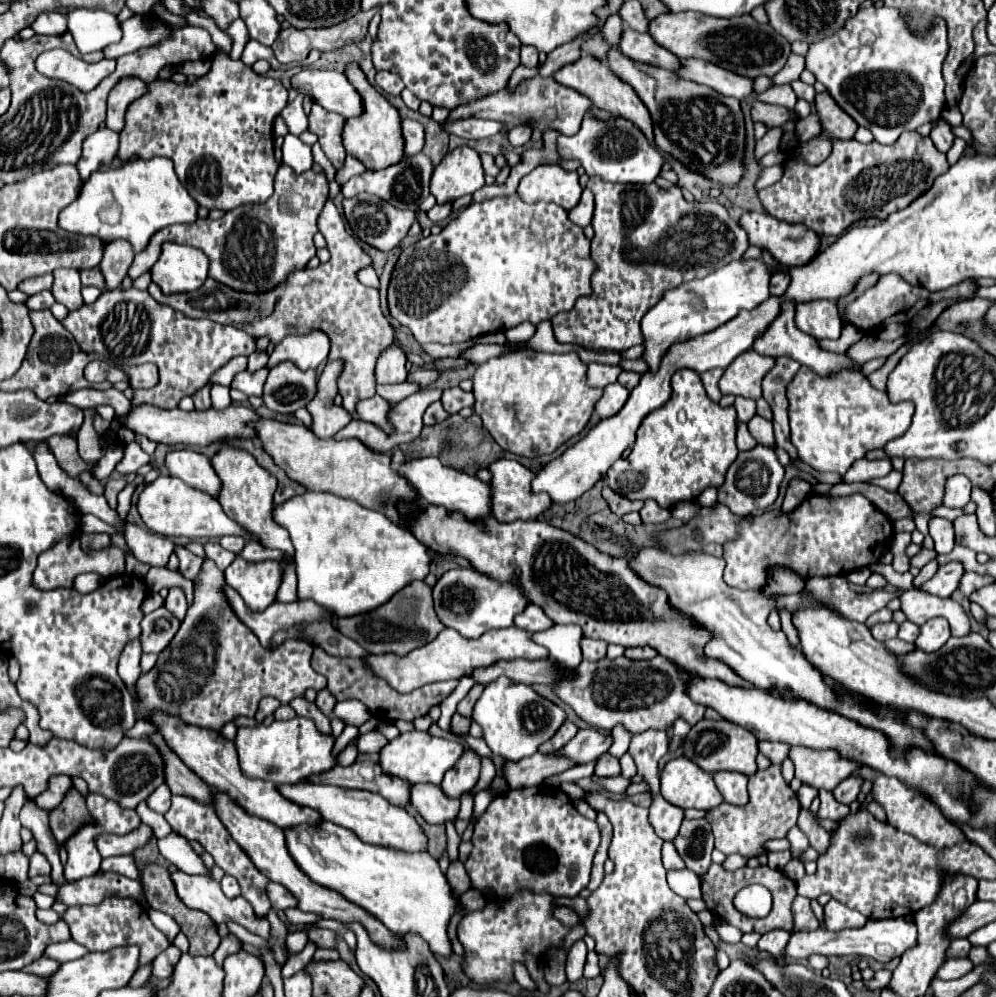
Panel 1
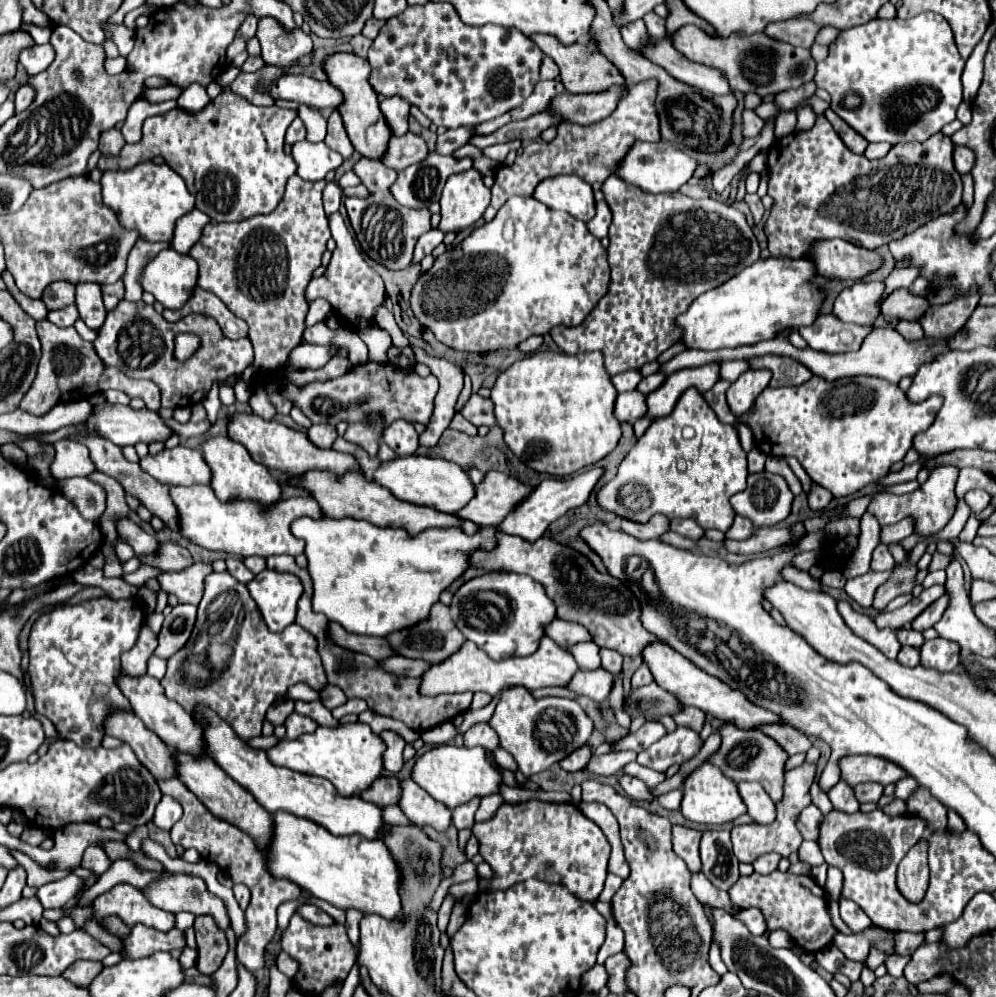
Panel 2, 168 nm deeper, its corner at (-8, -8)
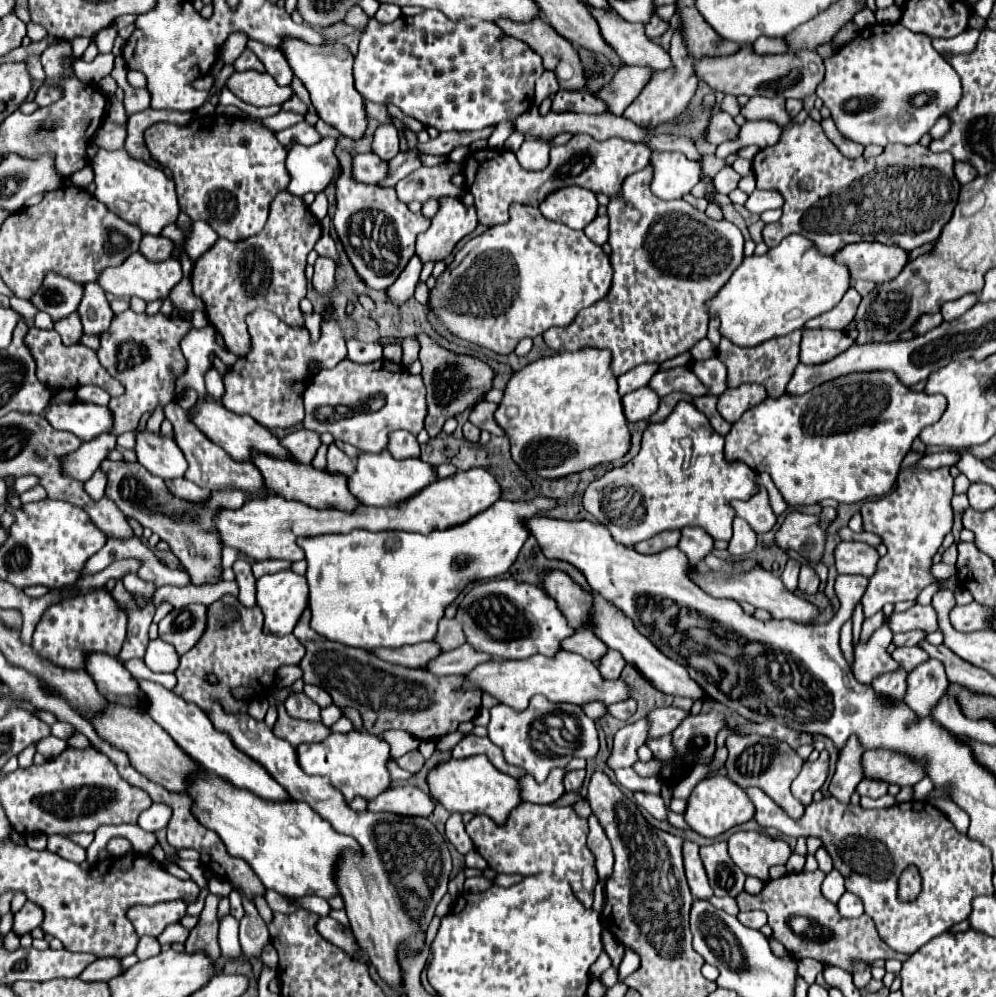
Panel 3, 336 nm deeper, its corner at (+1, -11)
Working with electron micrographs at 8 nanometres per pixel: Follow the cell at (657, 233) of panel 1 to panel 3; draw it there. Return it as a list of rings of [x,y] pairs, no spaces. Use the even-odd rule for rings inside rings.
[[[650,167],[638,171],[638,173],[632,173],[630,177],[624,179],[618,195],[610,197],[610,203],[608,203],[608,217],[610,217],[610,237],[608,237],[608,243],[612,247],[612,253],[610,253],[610,265],[614,269],[614,279],[612,279],[612,287],[608,291],[608,295],[598,301],[598,305],[592,305],[588,309],[584,309],[582,313],[578,313],[578,317],[572,321],[572,325],[568,327],[554,327],[554,329],[548,329],[544,333],[544,341],[550,349],[554,351],[578,351],[578,349],[584,349],[584,347],[606,347],[612,351],[612,357],[614,357],[614,375],[624,375],[626,371],[642,365],[642,363],[662,363],[674,355],[680,355],[684,351],[688,351],[696,341],[704,339],[706,337],[706,331],[708,331],[708,317],[706,317],[706,309],[702,309],[704,301],[708,301],[710,297],[714,297],[714,293],[718,293],[718,289],[730,279],[730,275],[734,273],[734,269],[742,263],[744,259],[744,237],[740,233],[740,229],[726,221],[726,219],[712,219],[708,217],[706,213],[694,209],[690,203],[686,203],[684,199],[674,199],[674,201],[664,201],[664,199],[658,199],[650,193]]]

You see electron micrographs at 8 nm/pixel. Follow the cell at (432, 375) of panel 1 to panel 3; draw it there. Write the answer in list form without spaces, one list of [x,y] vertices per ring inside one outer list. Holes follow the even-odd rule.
[[[378,359],[366,365],[340,361],[334,369],[322,369],[310,381],[304,393],[304,429],[332,433],[334,439],[350,443],[368,453],[380,453],[386,447],[388,433],[406,429],[418,435],[426,417],[426,387],[420,375],[412,375],[406,367]]]

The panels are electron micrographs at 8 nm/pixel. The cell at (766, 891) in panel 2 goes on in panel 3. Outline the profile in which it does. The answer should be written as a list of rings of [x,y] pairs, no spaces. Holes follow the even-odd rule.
[[[814,871],[814,873],[788,873],[780,879],[774,881],[766,881],[762,891],[758,895],[750,895],[746,891],[738,893],[736,903],[740,907],[740,911],[750,911],[750,909],[762,909],[768,915],[768,925],[774,931],[774,937],[788,949],[788,953],[794,959],[804,959],[804,957],[812,957],[816,961],[820,961],[822,965],[826,963],[834,963],[842,969],[850,971],[850,961],[852,959],[862,959],[866,963],[872,963],[874,959],[900,959],[906,961],[908,955],[906,953],[896,953],[892,951],[880,937],[878,931],[874,929],[874,923],[870,921],[870,917],[858,917],[858,919],[844,919],[838,913],[838,907],[834,903],[830,903],[822,891],[820,891],[820,883],[824,879],[824,873]],[[802,915],[808,917],[814,923],[814,933],[808,931],[806,935],[796,935],[790,927],[790,919]]]

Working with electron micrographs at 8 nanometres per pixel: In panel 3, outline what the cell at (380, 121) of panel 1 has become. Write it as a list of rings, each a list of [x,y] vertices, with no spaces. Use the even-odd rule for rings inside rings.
[[[290,41],[282,45],[282,51],[286,53],[286,59],[290,61],[290,67],[296,77],[302,79],[304,87],[310,91],[312,105],[318,111],[318,117],[330,123],[334,129],[338,129],[348,139],[362,139],[368,127],[366,107],[362,95],[354,89],[352,79],[352,67],[354,67],[354,55],[348,51],[348,47],[340,43],[332,45],[306,45],[302,41]]]

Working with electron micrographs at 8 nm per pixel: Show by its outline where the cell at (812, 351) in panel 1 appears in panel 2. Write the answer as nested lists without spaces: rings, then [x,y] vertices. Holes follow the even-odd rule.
[[[731,360],[731,362],[719,362],[719,378],[735,382],[745,370],[749,370],[747,360]]]

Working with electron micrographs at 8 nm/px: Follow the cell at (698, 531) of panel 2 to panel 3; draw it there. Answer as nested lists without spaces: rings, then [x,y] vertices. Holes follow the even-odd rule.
[[[686,527],[680,531],[682,537],[680,537],[680,543],[678,543],[678,549],[690,559],[692,565],[696,565],[704,555],[708,555],[712,551],[712,539],[706,537],[708,533],[704,529],[698,529],[698,527]]]

